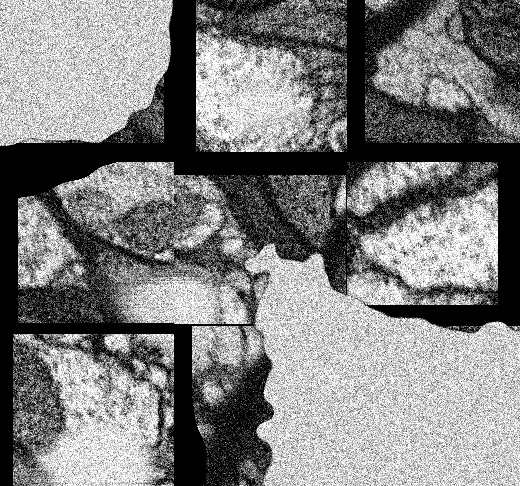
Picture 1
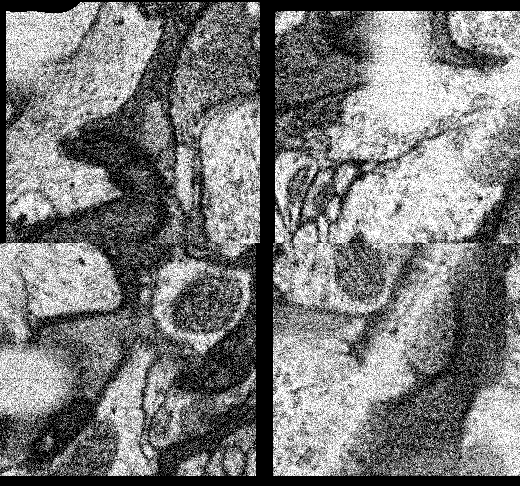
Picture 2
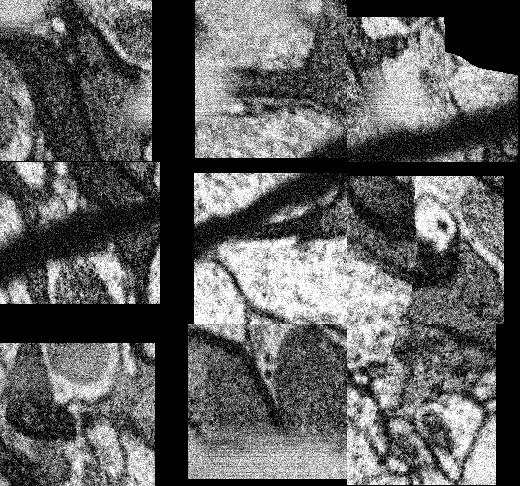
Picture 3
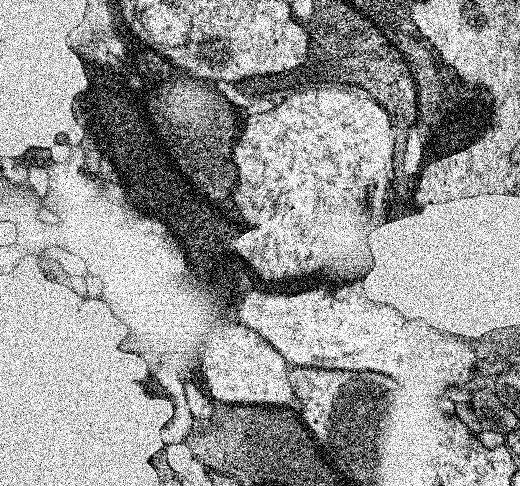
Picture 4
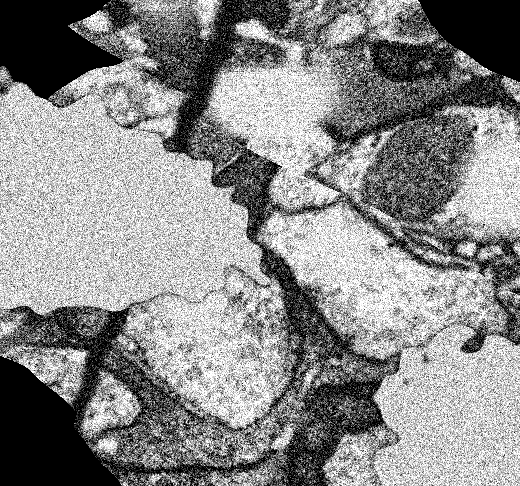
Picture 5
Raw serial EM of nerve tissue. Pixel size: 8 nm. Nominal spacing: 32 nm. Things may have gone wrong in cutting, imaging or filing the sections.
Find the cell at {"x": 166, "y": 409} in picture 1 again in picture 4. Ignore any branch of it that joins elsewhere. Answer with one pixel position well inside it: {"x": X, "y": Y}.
{"x": 518, "y": 485}

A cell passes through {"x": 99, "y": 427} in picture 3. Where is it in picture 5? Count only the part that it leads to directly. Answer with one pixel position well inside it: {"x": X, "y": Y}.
{"x": 348, "y": 27}

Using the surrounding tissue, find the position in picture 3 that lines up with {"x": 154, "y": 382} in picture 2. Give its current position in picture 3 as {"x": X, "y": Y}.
{"x": 105, "y": 439}

